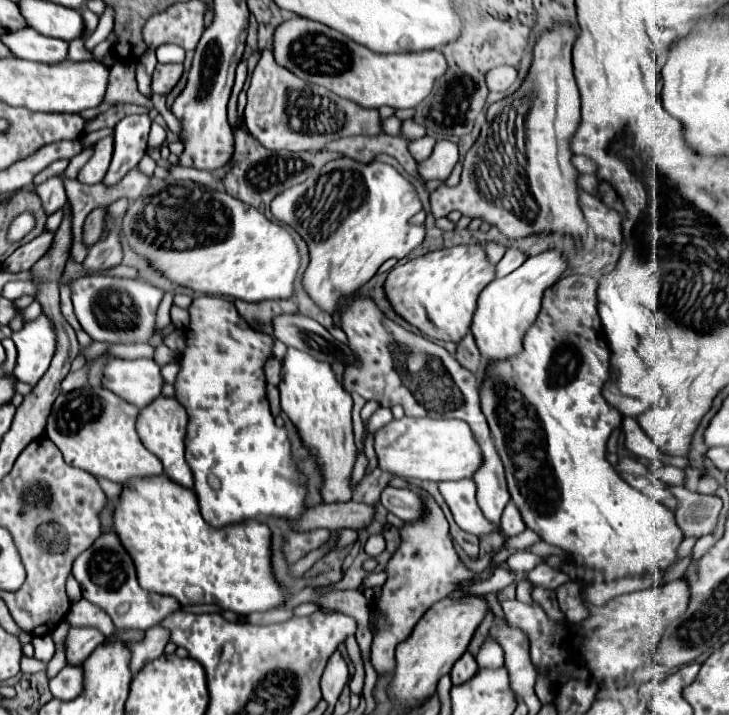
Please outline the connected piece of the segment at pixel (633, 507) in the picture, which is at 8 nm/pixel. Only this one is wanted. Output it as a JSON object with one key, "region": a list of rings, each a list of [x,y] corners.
{"region":[[[567,275],[563,277],[563,281],[557,281],[549,291],[547,295],[543,297],[543,307],[541,307],[541,313],[537,317],[537,321],[527,329],[525,337],[523,337],[523,349],[521,353],[513,355],[513,357],[507,357],[507,359],[497,359],[497,361],[491,361],[489,365],[485,365],[479,373],[479,401],[481,401],[481,411],[489,423],[489,429],[491,429],[491,435],[495,439],[495,447],[497,447],[497,453],[505,465],[505,475],[507,475],[507,485],[509,485],[509,493],[511,493],[511,501],[515,501],[515,505],[519,505],[519,511],[523,513],[523,521],[527,521],[527,527],[537,531],[541,535],[543,541],[551,543],[551,545],[557,545],[561,547],[563,551],[571,553],[573,555],[573,561],[575,563],[581,563],[581,565],[589,565],[589,567],[595,567],[603,573],[605,581],[611,581],[611,579],[617,579],[617,577],[627,577],[627,575],[643,575],[647,571],[663,571],[667,569],[675,557],[677,557],[677,547],[679,543],[683,541],[683,533],[679,531],[679,527],[675,525],[675,519],[673,519],[673,513],[667,511],[667,507],[663,507],[661,503],[657,503],[655,499],[643,495],[641,491],[633,489],[631,485],[627,485],[619,473],[615,471],[615,467],[607,461],[607,441],[613,433],[613,429],[621,427],[621,421],[623,421],[623,415],[605,401],[605,397],[601,395],[601,389],[603,385],[609,381],[609,345],[607,345],[607,339],[605,339],[605,333],[603,333],[603,325],[601,325],[601,317],[599,317],[599,311],[597,311],[597,305],[599,305],[599,299],[597,299],[597,287],[599,283],[589,277],[589,275]]]}

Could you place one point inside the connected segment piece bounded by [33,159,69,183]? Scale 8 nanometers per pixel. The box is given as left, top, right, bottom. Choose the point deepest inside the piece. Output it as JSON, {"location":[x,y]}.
{"location":[56,167]}

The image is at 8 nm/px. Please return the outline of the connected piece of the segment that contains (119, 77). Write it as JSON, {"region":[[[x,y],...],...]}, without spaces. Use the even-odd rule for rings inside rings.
{"region":[[[117,61],[111,67],[111,89],[107,89],[107,103],[137,103],[149,107],[151,101],[143,97],[137,91],[137,81],[135,81],[135,65],[123,65]]]}

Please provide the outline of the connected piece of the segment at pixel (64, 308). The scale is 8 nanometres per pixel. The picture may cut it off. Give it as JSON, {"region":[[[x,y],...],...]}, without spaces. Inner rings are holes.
{"region":[[[63,287],[63,291],[61,291],[61,313],[63,313],[63,317],[71,323],[71,327],[73,327],[75,331],[81,331],[81,325],[79,325],[79,321],[77,321],[77,317],[75,317],[75,311],[73,311],[71,293],[67,293],[67,287]]]}

